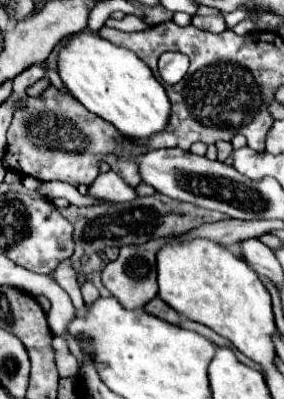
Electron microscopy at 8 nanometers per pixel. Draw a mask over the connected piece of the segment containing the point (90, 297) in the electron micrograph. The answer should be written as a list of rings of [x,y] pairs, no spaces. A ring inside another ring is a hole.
[[[86,281],[83,284],[83,286],[81,287],[81,293],[87,306],[93,304],[100,297],[96,287],[89,281]]]

